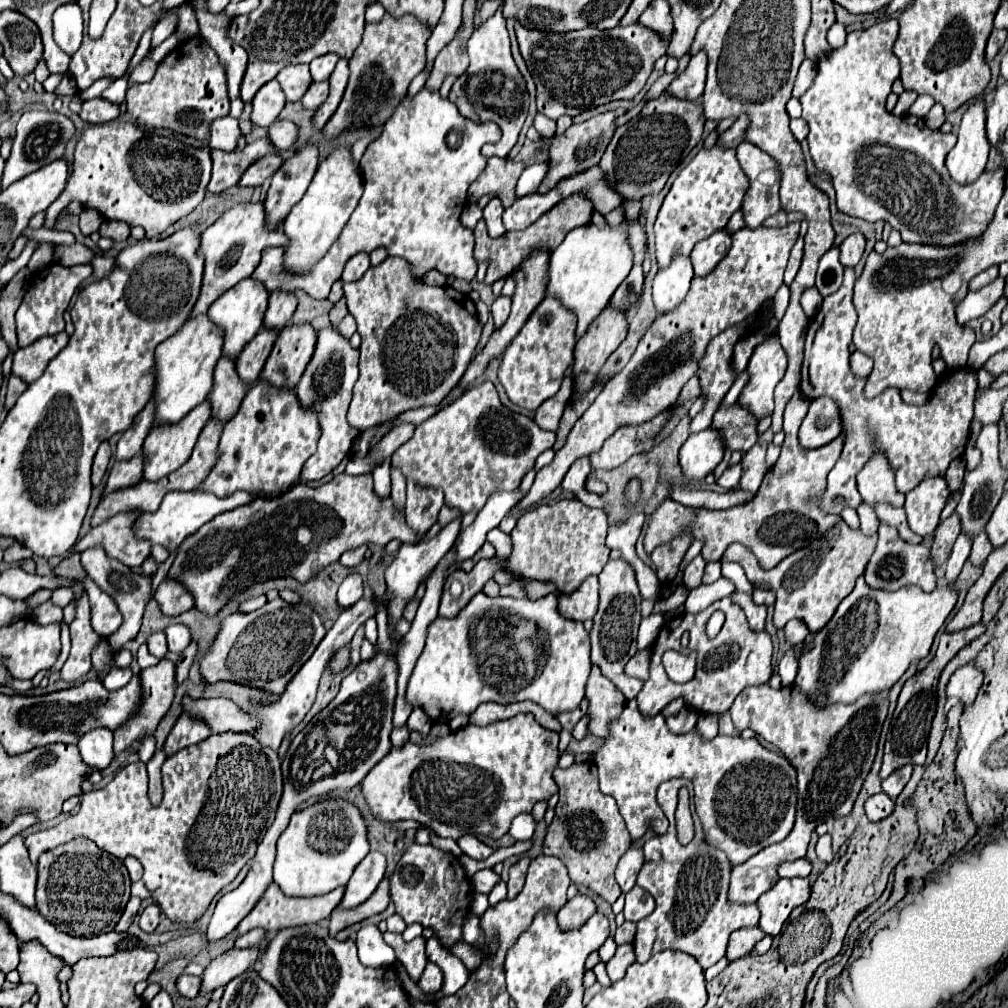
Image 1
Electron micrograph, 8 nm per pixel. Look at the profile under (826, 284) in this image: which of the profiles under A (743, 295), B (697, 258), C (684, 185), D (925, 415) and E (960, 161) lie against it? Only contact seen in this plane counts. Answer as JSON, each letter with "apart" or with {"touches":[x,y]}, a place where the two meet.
{"A":"apart","B":"apart","C":"apart","D":{"touches":[839,286]},"E":"apart"}

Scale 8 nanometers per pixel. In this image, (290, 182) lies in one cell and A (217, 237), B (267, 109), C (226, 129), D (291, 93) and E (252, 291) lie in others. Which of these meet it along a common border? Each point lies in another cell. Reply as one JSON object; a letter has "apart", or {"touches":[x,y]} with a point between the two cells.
{"A":{"touches":[264,221]},"B":"apart","C":"apart","D":"apart","E":"apart"}

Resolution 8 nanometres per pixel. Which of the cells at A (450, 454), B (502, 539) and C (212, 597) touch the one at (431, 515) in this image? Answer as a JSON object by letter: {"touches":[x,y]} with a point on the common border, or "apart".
{"A":{"touches":[428,487]},"B":"apart","C":{"touches":[408,526]}}

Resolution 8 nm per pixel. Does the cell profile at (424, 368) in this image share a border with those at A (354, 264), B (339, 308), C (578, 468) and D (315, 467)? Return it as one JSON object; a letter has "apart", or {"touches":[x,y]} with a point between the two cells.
{"A":{"touches":[359,278]},"B":{"touches":[346,304]},"C":"apart","D":{"touches":[351,395]}}

